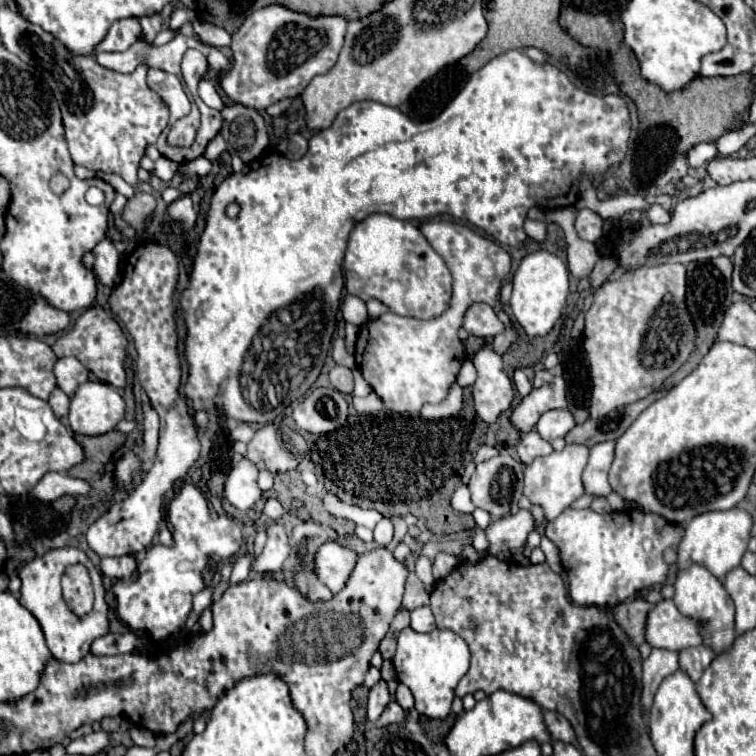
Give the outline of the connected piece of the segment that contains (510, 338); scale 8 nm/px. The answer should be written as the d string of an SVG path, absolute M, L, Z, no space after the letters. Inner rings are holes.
M501 310L499 312L499 320L503 322L503 326L505 326L505 330L499 334L499 336L495 336L495 342L493 342L493 348L495 348L495 352L497 354L503 354L515 340L517 340L517 330L515 330L515 326L513 326L513 322L509 320L509 316Z

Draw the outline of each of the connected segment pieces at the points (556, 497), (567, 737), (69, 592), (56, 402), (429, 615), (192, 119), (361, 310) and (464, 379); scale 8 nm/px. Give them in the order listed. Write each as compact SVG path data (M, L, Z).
M567 444L561 452L551 452L549 456L537 458L525 468L525 496L531 500L531 504L543 506L547 520L555 520L565 508L585 494L581 474L585 470L589 452L591 450L585 444Z
M545 710L545 712L543 712L543 720L545 720L545 726L547 726L547 730L549 730L549 734L551 734L553 740L571 742L571 744L577 746L573 728L569 726L569 722L567 722L559 712L549 712L549 710Z
M73 564L63 574L63 598L75 614L83 616L93 608L93 588L89 572L81 564Z
M55 388L55 390L51 392L49 404L51 404L51 408L53 408L53 412L55 412L57 418L67 416L67 412L69 412L69 396L67 396L61 388Z
M421 606L421 608L411 610L411 628L415 632L431 632L437 628L433 612L429 606Z
M191 108L191 112L183 118L179 118L167 136L167 142L171 146L189 146L195 138L195 132L199 128L199 110Z
M351 294L345 296L341 312L343 312L343 320L351 322L355 326L363 326L369 320L367 318L367 306L365 306L365 302L359 300L357 296L351 296Z
M465 360L463 366L461 366L461 370L459 370L457 384L459 386L471 386L475 380L477 380L477 370L475 370L475 366L473 366L471 360Z

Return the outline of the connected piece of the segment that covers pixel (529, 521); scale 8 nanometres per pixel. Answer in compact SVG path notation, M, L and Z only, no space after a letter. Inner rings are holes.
M519 510L517 514L511 514L511 516L505 516L505 518L493 522L493 524L487 528L489 552L485 552L483 556L487 556L487 554L497 554L499 550L523 548L523 546L525 546L525 540L527 540L527 534L529 534L531 530L535 530L535 518L533 518L531 510Z

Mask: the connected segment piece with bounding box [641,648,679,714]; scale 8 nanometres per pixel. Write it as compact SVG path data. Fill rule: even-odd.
M653 648L651 654L643 660L643 706L649 714L653 696L661 680L673 674L679 668L679 652L667 652L663 648Z

